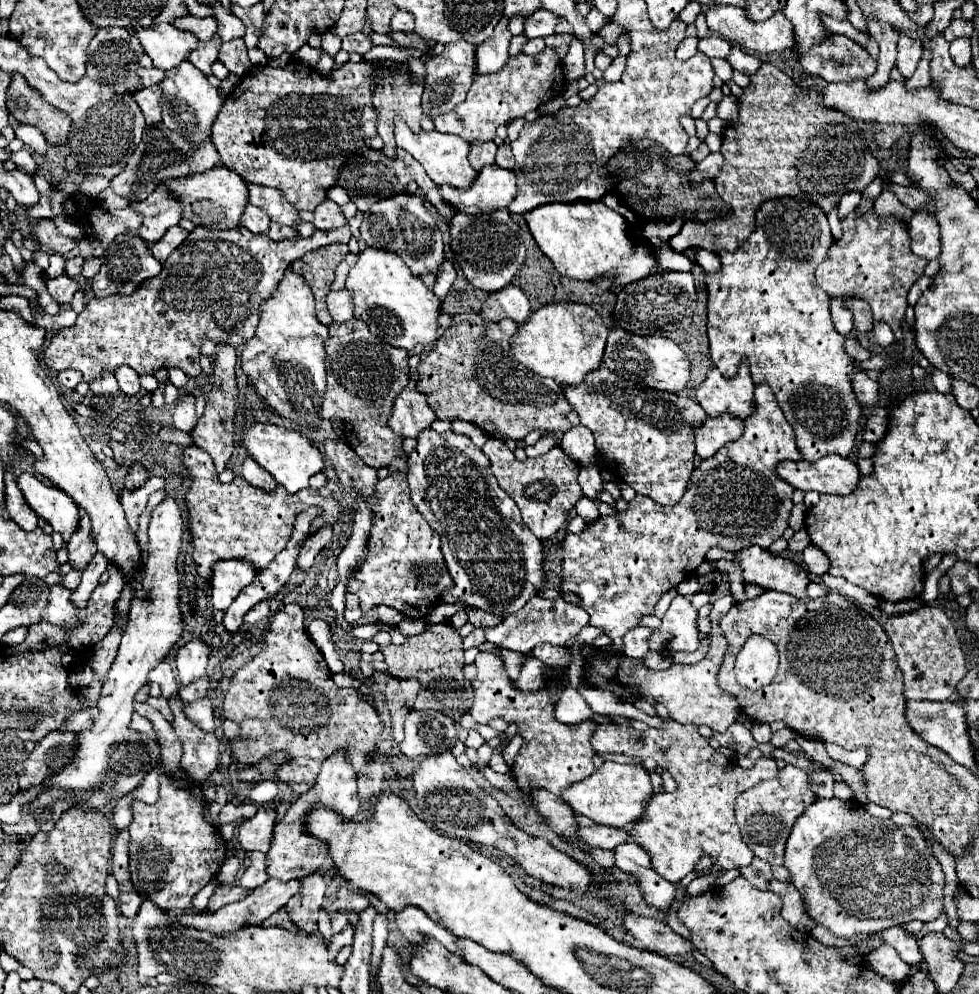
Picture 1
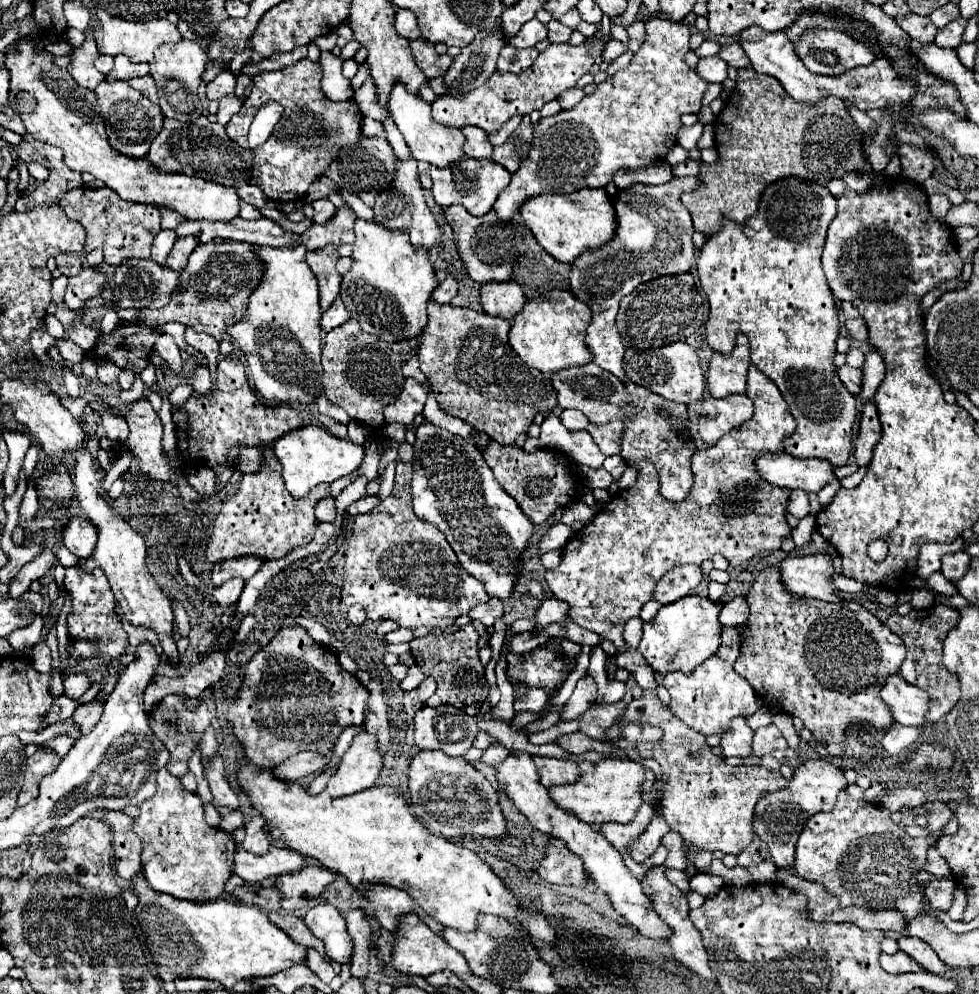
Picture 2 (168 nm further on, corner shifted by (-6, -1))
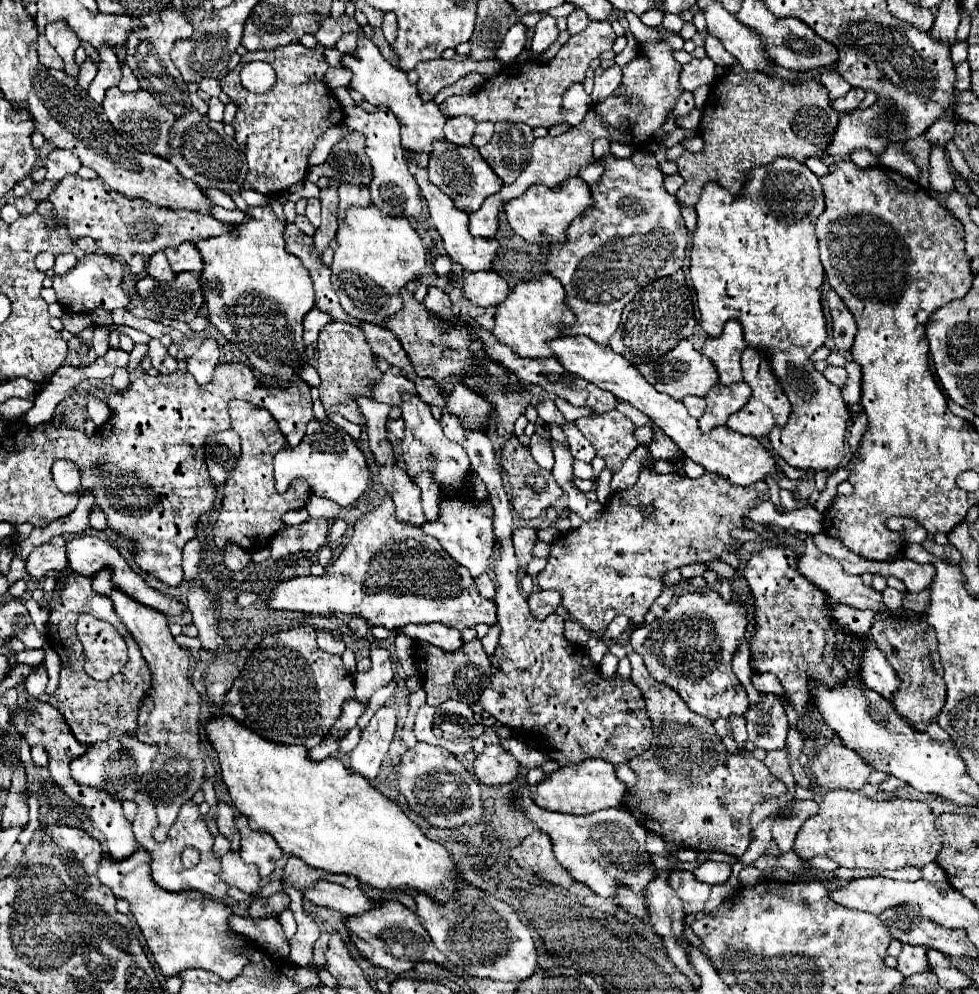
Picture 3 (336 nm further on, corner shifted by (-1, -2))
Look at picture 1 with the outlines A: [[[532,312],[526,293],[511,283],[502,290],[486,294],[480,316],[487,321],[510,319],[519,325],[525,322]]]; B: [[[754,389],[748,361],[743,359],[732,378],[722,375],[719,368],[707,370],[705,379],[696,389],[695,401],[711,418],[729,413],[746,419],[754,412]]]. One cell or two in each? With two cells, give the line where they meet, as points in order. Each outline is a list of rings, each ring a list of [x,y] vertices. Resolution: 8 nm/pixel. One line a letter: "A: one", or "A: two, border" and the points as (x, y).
A: one
B: one

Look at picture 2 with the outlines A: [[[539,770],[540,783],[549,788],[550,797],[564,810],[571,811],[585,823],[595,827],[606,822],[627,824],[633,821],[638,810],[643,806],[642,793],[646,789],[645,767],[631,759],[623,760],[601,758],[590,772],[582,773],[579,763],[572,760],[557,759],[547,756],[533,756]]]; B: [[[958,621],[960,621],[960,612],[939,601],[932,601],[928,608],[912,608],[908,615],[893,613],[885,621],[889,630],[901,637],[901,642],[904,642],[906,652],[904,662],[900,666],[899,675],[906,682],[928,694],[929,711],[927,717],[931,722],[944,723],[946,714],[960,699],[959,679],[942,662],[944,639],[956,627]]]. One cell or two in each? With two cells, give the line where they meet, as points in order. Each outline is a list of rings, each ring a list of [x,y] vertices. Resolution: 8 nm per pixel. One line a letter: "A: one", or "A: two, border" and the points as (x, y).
A: two, border (583, 775), (569, 784), (554, 785), (549, 788)
B: one

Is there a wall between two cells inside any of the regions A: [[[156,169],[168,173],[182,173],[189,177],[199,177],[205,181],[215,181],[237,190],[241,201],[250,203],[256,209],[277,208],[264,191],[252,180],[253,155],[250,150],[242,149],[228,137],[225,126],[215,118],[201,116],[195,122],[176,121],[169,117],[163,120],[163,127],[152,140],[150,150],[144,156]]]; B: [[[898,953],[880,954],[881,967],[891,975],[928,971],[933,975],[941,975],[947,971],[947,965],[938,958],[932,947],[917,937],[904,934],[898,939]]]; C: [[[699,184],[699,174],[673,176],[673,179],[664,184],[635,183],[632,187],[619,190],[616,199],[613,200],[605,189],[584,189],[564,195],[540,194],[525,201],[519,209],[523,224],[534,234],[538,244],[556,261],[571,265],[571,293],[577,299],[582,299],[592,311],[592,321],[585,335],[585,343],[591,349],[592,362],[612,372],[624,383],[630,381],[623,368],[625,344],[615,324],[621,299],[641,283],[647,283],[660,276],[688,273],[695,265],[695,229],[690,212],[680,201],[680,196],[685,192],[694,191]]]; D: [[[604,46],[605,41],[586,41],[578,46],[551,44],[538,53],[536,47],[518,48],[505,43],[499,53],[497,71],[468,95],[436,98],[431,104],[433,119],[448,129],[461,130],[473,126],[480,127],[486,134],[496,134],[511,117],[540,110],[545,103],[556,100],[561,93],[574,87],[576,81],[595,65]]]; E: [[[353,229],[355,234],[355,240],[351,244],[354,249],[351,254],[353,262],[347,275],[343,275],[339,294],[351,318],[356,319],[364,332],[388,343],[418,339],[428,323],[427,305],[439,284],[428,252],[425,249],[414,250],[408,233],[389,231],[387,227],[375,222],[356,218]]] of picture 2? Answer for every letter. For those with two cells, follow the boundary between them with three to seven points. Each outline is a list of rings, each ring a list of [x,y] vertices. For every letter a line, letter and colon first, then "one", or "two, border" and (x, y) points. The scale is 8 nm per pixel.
A: one
B: two, border (899, 951), (901, 950), (908, 954), (923, 969)
C: two, border (613, 200), (616, 219), (613, 236), (600, 248), (586, 249), (575, 259), (571, 266)
D: two, border (539, 53), (526, 70), (518, 73), (497, 70)
E: one

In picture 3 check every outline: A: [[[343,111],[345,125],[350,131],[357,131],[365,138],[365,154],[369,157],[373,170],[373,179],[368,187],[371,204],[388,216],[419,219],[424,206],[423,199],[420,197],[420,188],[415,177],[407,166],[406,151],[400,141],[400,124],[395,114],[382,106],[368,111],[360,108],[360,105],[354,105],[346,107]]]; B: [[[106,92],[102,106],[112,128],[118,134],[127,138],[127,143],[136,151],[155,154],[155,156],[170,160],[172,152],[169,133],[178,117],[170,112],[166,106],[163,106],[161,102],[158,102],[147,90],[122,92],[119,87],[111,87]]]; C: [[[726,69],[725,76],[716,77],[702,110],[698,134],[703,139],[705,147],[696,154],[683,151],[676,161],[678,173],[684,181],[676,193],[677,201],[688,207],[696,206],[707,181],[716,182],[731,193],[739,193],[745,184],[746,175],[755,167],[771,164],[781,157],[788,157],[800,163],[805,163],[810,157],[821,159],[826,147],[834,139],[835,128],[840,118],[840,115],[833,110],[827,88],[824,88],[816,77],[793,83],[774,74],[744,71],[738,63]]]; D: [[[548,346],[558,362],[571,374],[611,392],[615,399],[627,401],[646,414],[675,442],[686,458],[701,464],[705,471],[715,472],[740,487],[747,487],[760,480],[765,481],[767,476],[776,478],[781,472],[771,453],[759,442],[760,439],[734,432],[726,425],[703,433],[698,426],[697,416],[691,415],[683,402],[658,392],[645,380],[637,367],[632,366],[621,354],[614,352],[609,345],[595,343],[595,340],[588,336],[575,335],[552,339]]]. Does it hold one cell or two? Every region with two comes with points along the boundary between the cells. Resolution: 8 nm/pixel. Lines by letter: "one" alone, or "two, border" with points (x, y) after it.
A: one
B: one
C: one
D: one

